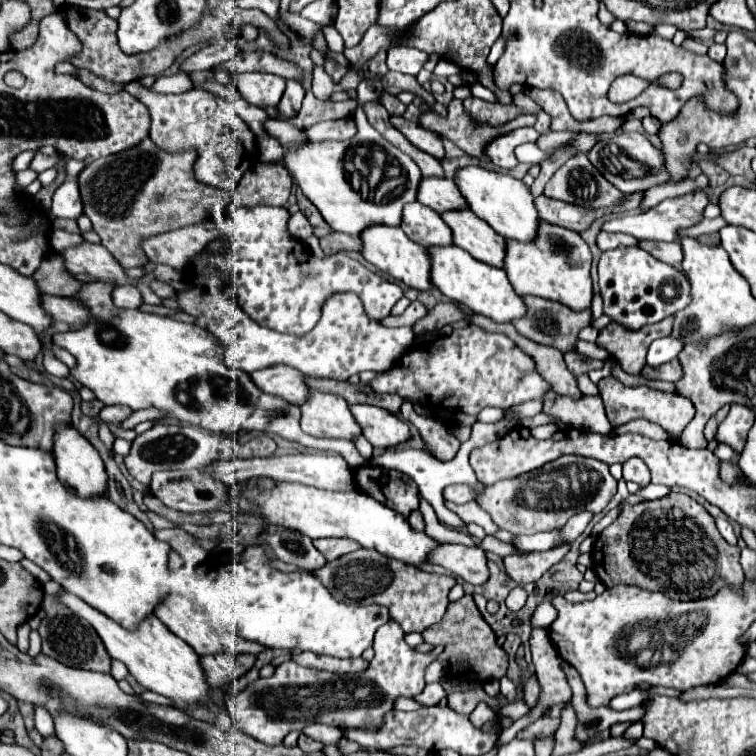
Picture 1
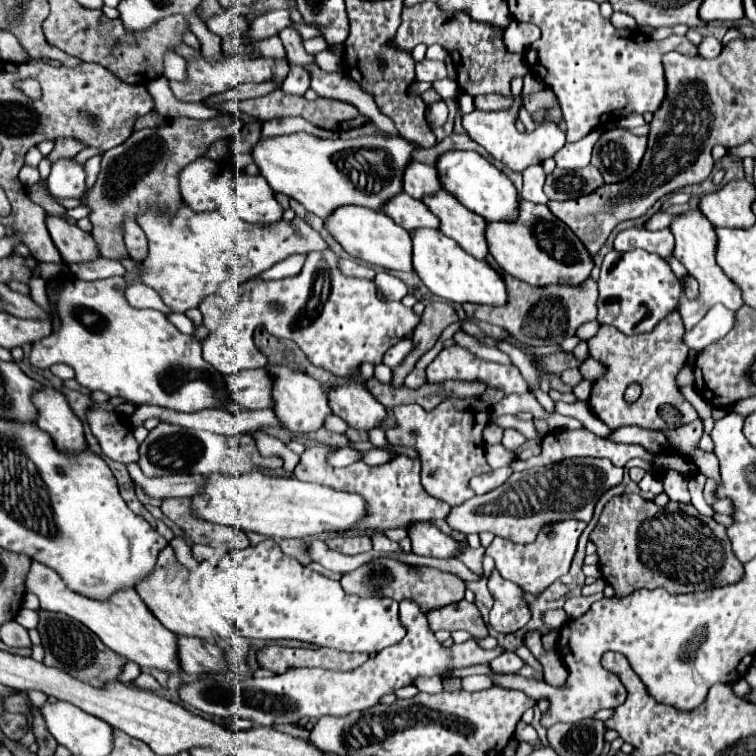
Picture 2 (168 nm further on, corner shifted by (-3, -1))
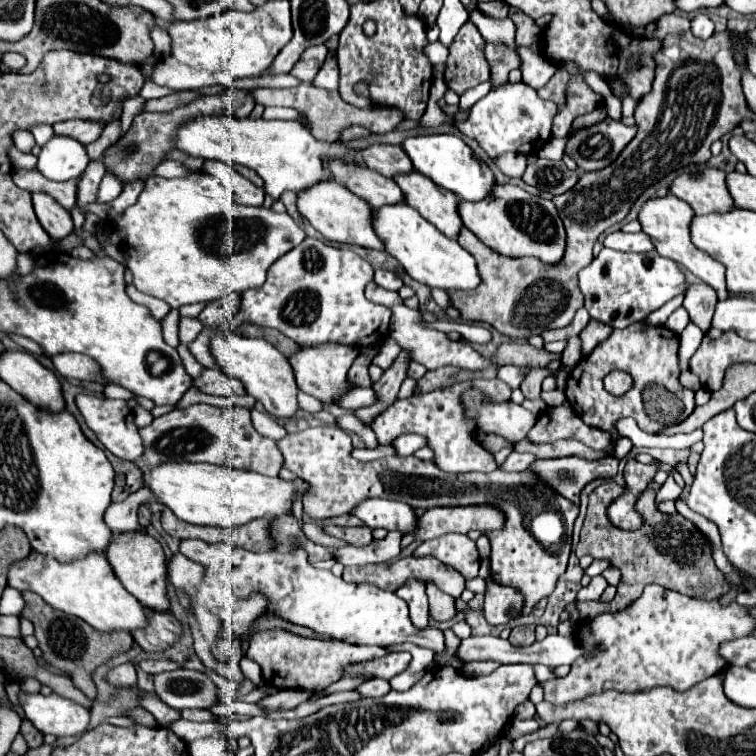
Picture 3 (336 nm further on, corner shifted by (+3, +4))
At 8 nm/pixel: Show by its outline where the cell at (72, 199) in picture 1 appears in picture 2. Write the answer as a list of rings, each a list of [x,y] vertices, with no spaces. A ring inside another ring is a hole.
[[[73,158],[57,160],[51,164],[49,190],[59,198],[79,198],[85,190],[85,170],[83,164]]]

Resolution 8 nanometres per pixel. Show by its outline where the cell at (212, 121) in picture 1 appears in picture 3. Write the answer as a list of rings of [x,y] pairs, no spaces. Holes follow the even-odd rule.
[[[167,161],[167,163],[159,163],[155,169],[155,175],[159,177],[167,177],[167,179],[175,179],[175,177],[187,177],[193,171],[189,171],[183,163],[179,161]]]

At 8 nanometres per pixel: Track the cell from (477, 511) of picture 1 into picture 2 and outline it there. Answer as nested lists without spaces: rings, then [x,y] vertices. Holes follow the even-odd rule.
[[[451,398],[443,400],[433,412],[425,412],[417,404],[397,406],[391,410],[393,426],[385,430],[385,438],[389,444],[403,444],[419,450],[419,458],[423,464],[421,482],[425,490],[445,500],[451,506],[463,504],[461,498],[471,498],[475,492],[469,488],[469,480],[477,474],[489,472],[489,464],[485,460],[485,442],[483,430],[489,422],[489,404],[475,398]]]

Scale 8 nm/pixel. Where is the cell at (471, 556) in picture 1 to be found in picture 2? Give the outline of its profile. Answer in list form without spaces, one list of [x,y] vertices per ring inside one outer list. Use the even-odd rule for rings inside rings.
[[[409,522],[407,524],[407,536],[411,538],[411,546],[415,554],[421,556],[433,556],[433,558],[455,558],[461,548],[459,544],[443,534],[435,524],[431,522]]]

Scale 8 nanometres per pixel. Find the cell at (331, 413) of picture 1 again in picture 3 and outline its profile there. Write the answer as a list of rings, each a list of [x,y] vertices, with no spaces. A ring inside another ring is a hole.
[[[219,331],[211,339],[211,353],[217,359],[217,365],[223,373],[237,377],[249,395],[253,395],[259,403],[263,403],[265,411],[277,419],[293,419],[299,411],[297,403],[297,383],[295,371],[285,355],[281,355],[271,343],[265,339],[247,339],[243,335],[231,331]]]

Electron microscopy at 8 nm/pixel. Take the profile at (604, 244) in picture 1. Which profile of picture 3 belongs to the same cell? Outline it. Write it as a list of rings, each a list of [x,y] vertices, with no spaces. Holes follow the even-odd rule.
[[[621,229],[609,233],[603,239],[603,245],[609,249],[615,249],[615,251],[635,251],[635,253],[645,253],[645,251],[653,249],[651,237],[647,233],[643,233],[643,231],[641,233],[625,233]]]

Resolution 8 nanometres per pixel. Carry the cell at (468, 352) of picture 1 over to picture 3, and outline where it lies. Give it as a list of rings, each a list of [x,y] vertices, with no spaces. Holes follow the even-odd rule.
[[[369,283],[367,289],[365,289],[365,297],[373,303],[379,303],[379,305],[385,305],[393,311],[393,319],[391,319],[391,337],[395,337],[395,341],[399,345],[403,345],[405,349],[411,351],[411,359],[425,365],[427,369],[439,369],[439,367],[445,367],[445,365],[451,365],[451,367],[459,367],[459,369],[469,369],[469,371],[481,371],[481,369],[487,369],[489,365],[493,365],[493,359],[489,357],[483,357],[481,353],[477,353],[469,343],[465,341],[449,341],[445,333],[439,333],[439,331],[433,331],[433,329],[425,329],[421,327],[421,315],[419,311],[413,311],[409,307],[405,307],[403,299],[399,297],[397,291],[387,291],[383,287],[379,287],[377,283]]]

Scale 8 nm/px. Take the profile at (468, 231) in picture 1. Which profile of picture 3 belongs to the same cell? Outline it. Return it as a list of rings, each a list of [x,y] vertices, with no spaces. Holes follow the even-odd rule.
[[[417,171],[409,175],[397,175],[395,181],[401,187],[407,205],[417,209],[421,217],[433,223],[449,239],[459,237],[459,231],[463,227],[459,217],[461,199],[455,193],[443,191],[443,187],[431,183],[431,179],[423,177]]]

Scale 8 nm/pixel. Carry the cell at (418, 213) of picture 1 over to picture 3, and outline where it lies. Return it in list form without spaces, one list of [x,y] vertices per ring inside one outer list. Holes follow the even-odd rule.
[[[329,163],[327,167],[331,167],[337,183],[343,183],[349,191],[365,199],[371,207],[405,203],[403,191],[393,179],[383,179],[383,175],[367,167],[347,167],[347,163]]]

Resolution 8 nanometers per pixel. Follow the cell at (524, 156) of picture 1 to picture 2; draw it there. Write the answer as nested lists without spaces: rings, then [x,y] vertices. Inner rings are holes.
[[[599,130],[587,134],[585,138],[581,138],[579,142],[573,142],[573,144],[565,144],[553,158],[557,162],[559,168],[565,170],[577,170],[587,166],[589,160],[591,160],[591,148],[595,146],[597,138],[599,138]]]

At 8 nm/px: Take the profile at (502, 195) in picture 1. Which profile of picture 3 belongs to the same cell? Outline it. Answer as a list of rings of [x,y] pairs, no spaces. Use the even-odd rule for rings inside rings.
[[[441,133],[441,135],[423,135],[423,137],[409,137],[403,143],[403,149],[413,161],[415,171],[429,177],[439,187],[445,187],[453,191],[463,201],[481,201],[493,193],[495,177],[489,169],[489,165],[473,155],[473,151],[453,133]]]

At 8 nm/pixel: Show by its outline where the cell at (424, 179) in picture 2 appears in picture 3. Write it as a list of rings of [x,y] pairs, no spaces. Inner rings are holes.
[[[373,145],[369,149],[363,149],[363,157],[369,169],[381,173],[383,177],[393,179],[395,175],[401,173],[411,173],[413,163],[409,155],[403,151],[403,147],[395,145]]]

